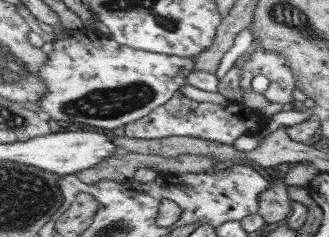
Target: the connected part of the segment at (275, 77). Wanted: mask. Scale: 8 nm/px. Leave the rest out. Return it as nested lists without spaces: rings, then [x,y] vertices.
[[[266,50],[254,51],[243,65],[242,91],[253,91],[251,87],[253,79],[257,75],[263,75],[269,79],[269,86],[263,93],[264,97],[275,104],[291,103],[291,93],[296,85],[286,65],[281,55],[277,53]]]

